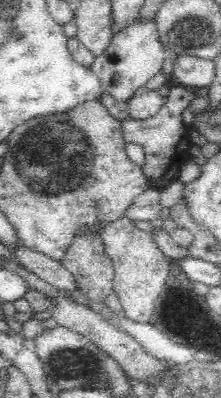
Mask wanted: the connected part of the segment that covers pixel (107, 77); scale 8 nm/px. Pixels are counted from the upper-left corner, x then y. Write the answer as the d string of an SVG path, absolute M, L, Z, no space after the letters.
M155 18L135 19L112 35L109 46L102 55L95 56L90 69L99 77L105 93L109 93L117 101L127 103L135 93L144 90L146 81L160 73L161 65L165 61L165 52L157 35Z

